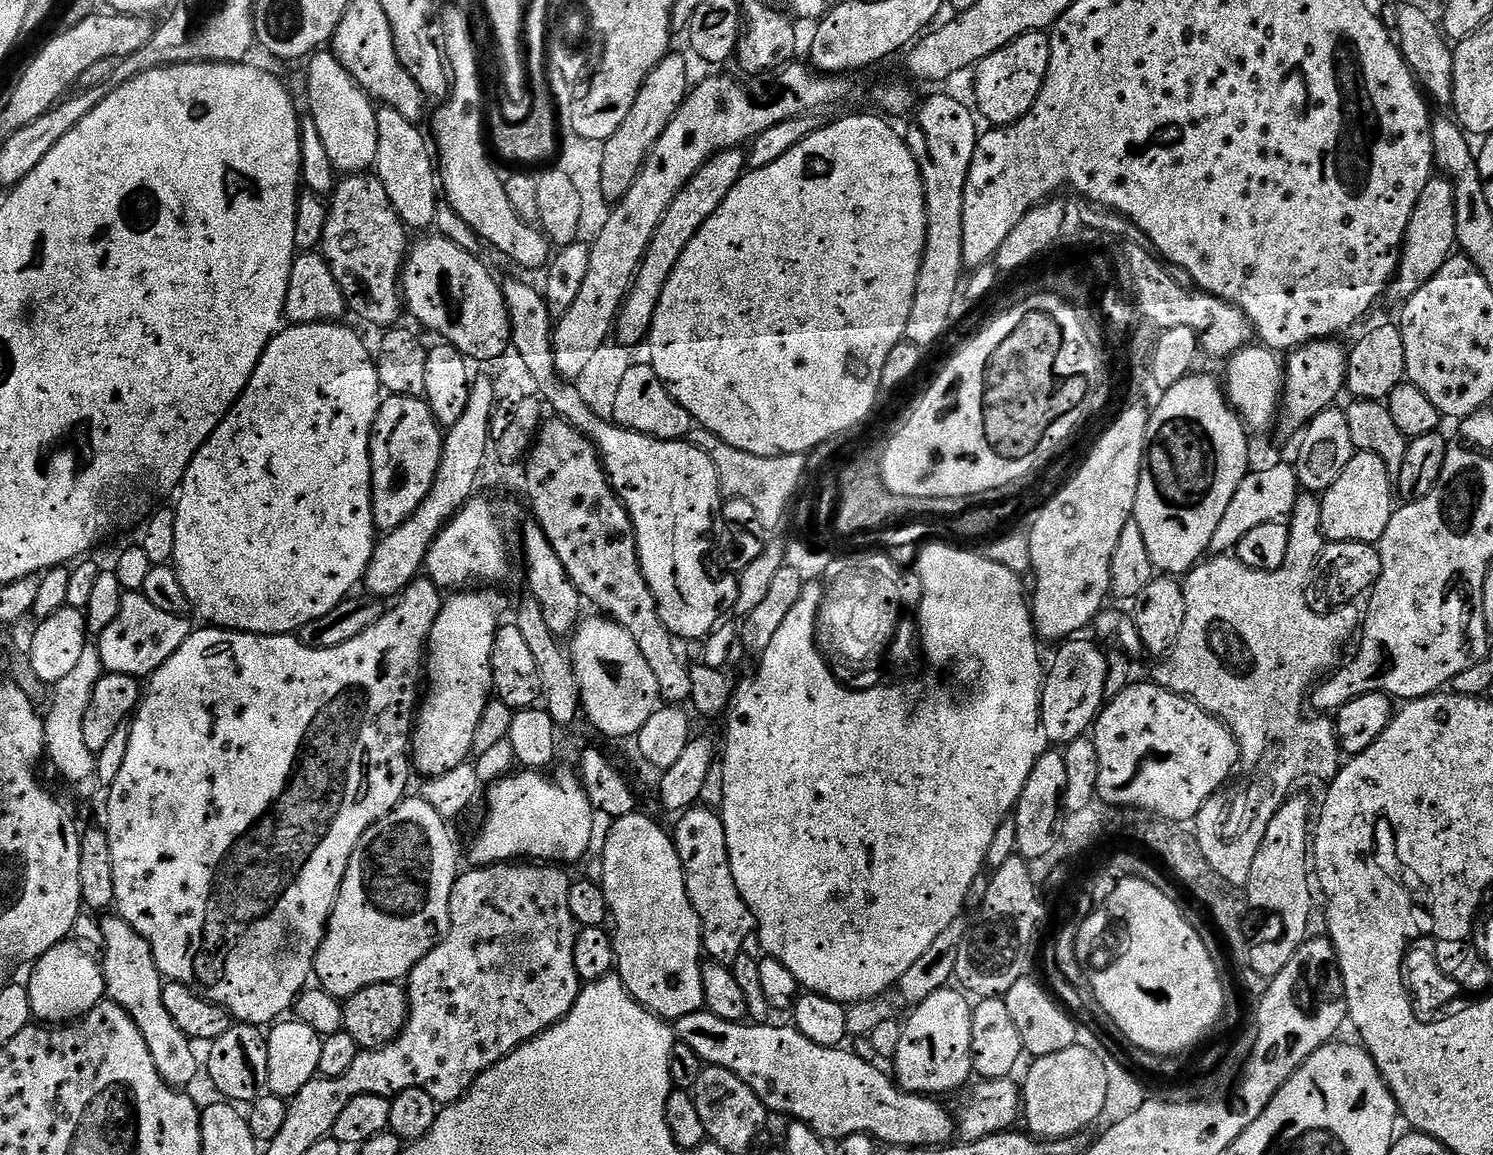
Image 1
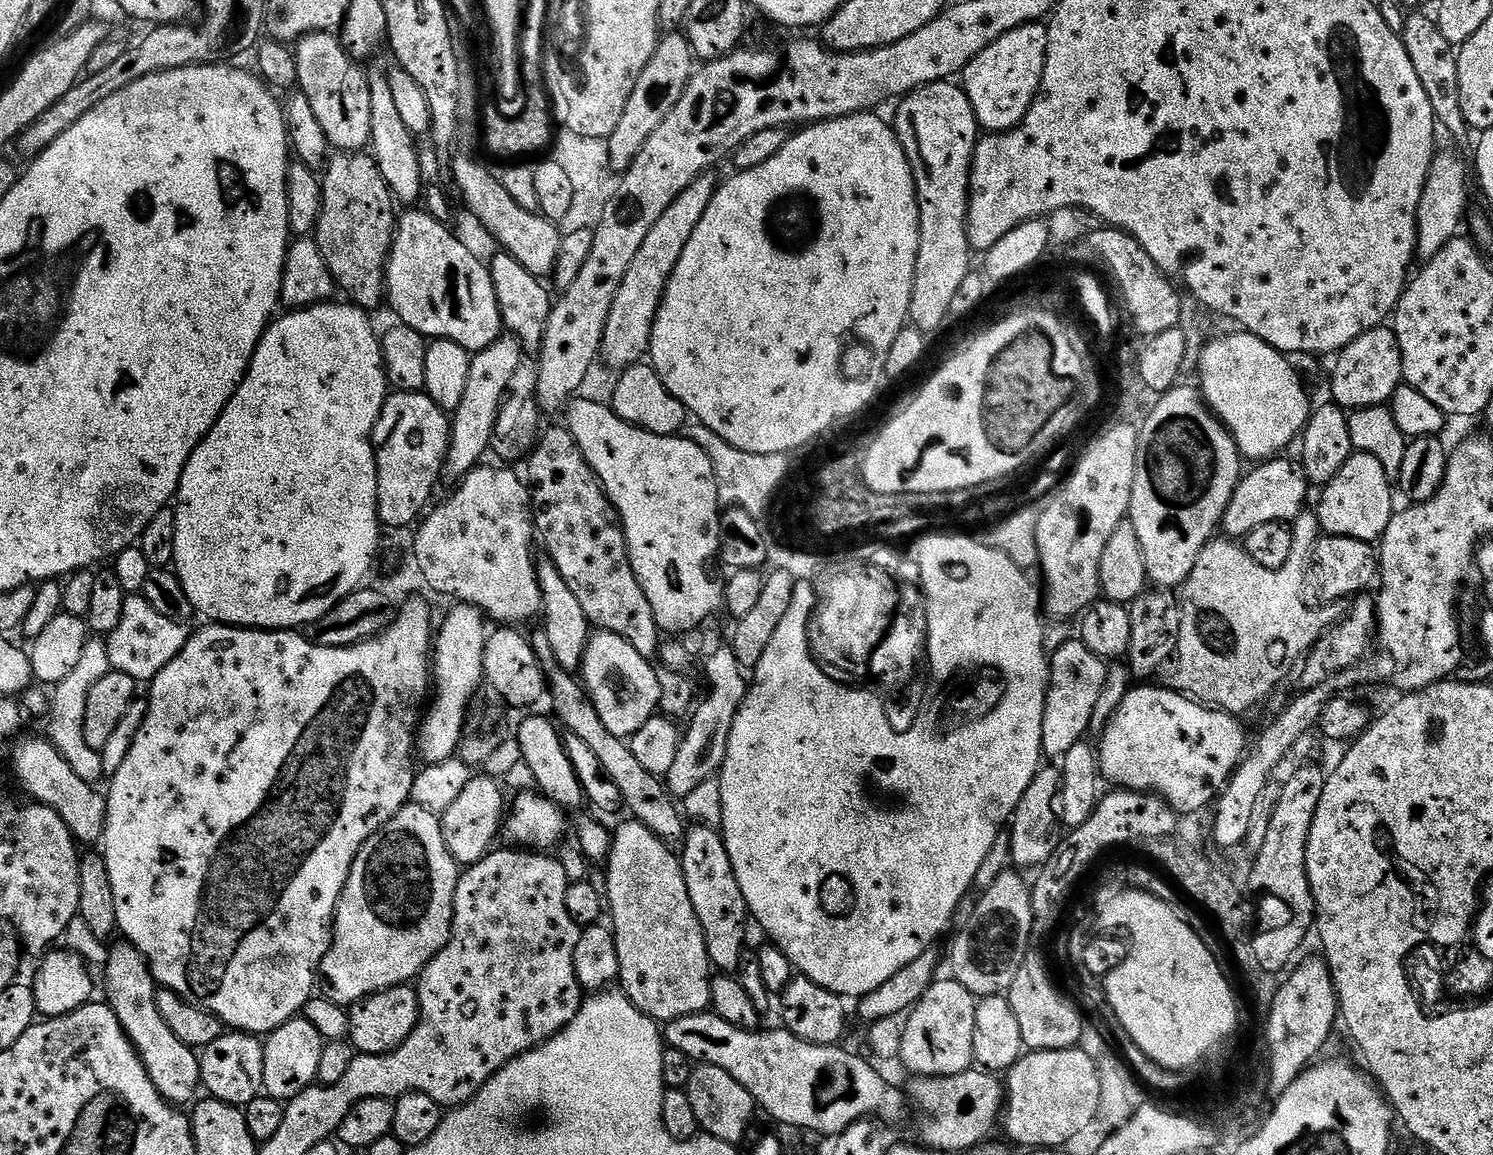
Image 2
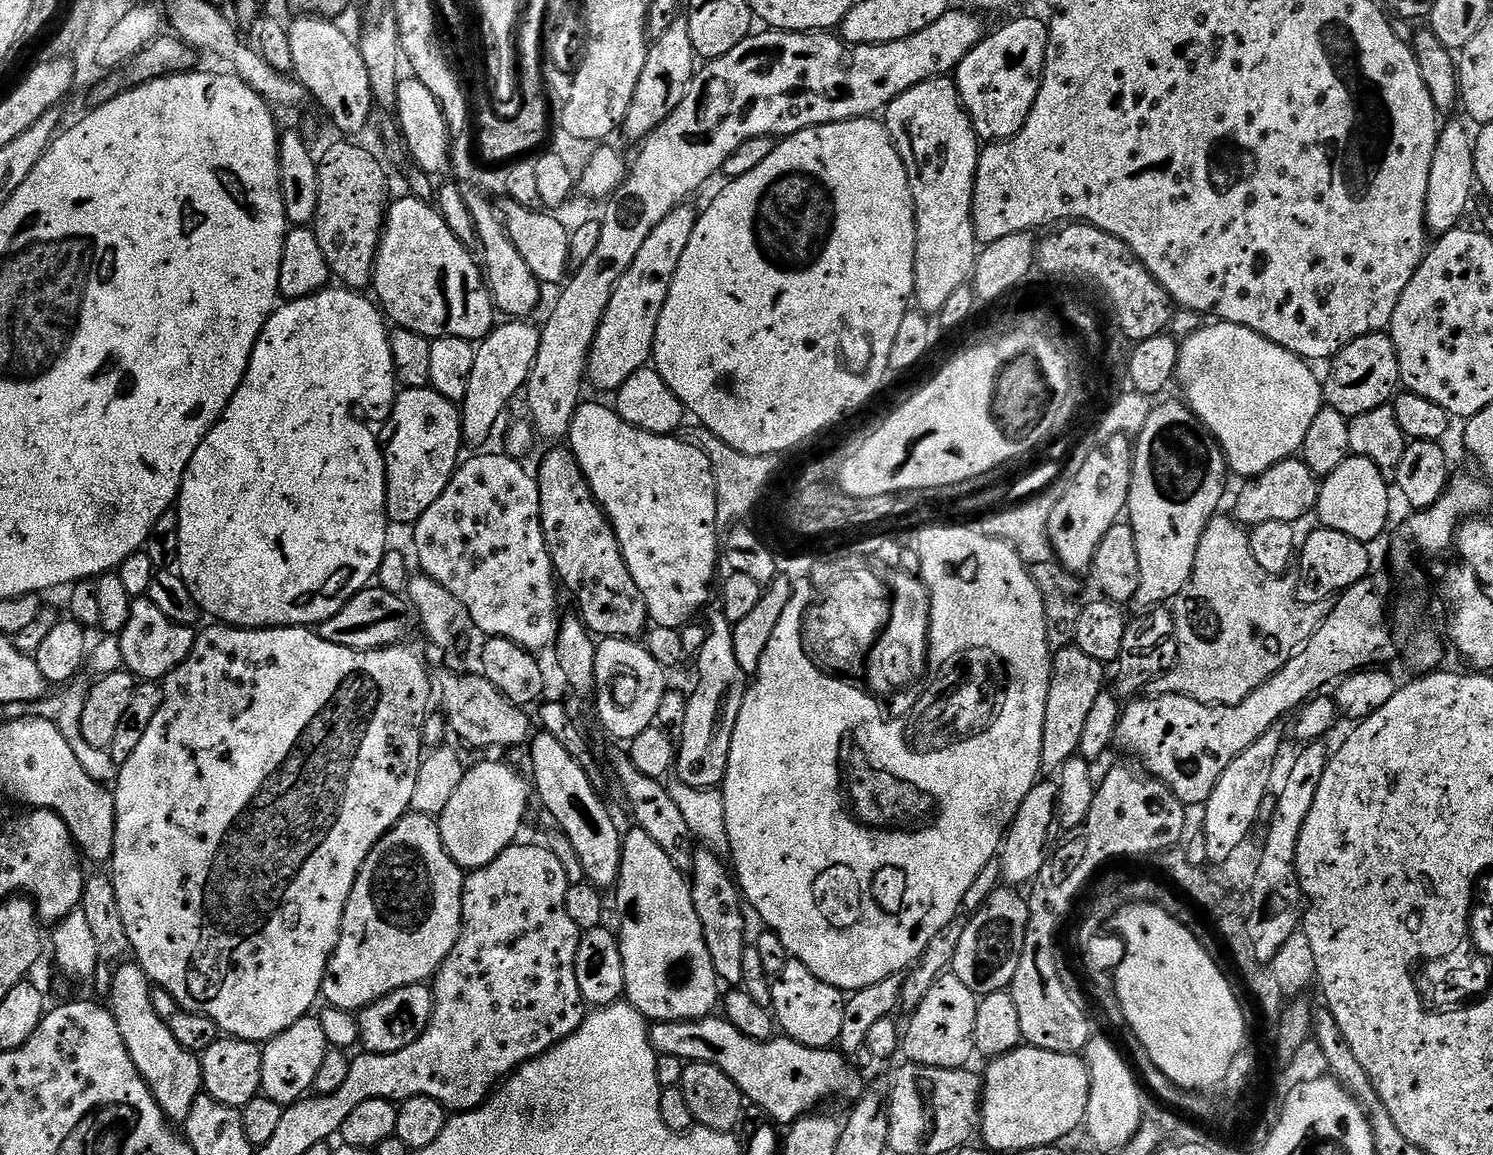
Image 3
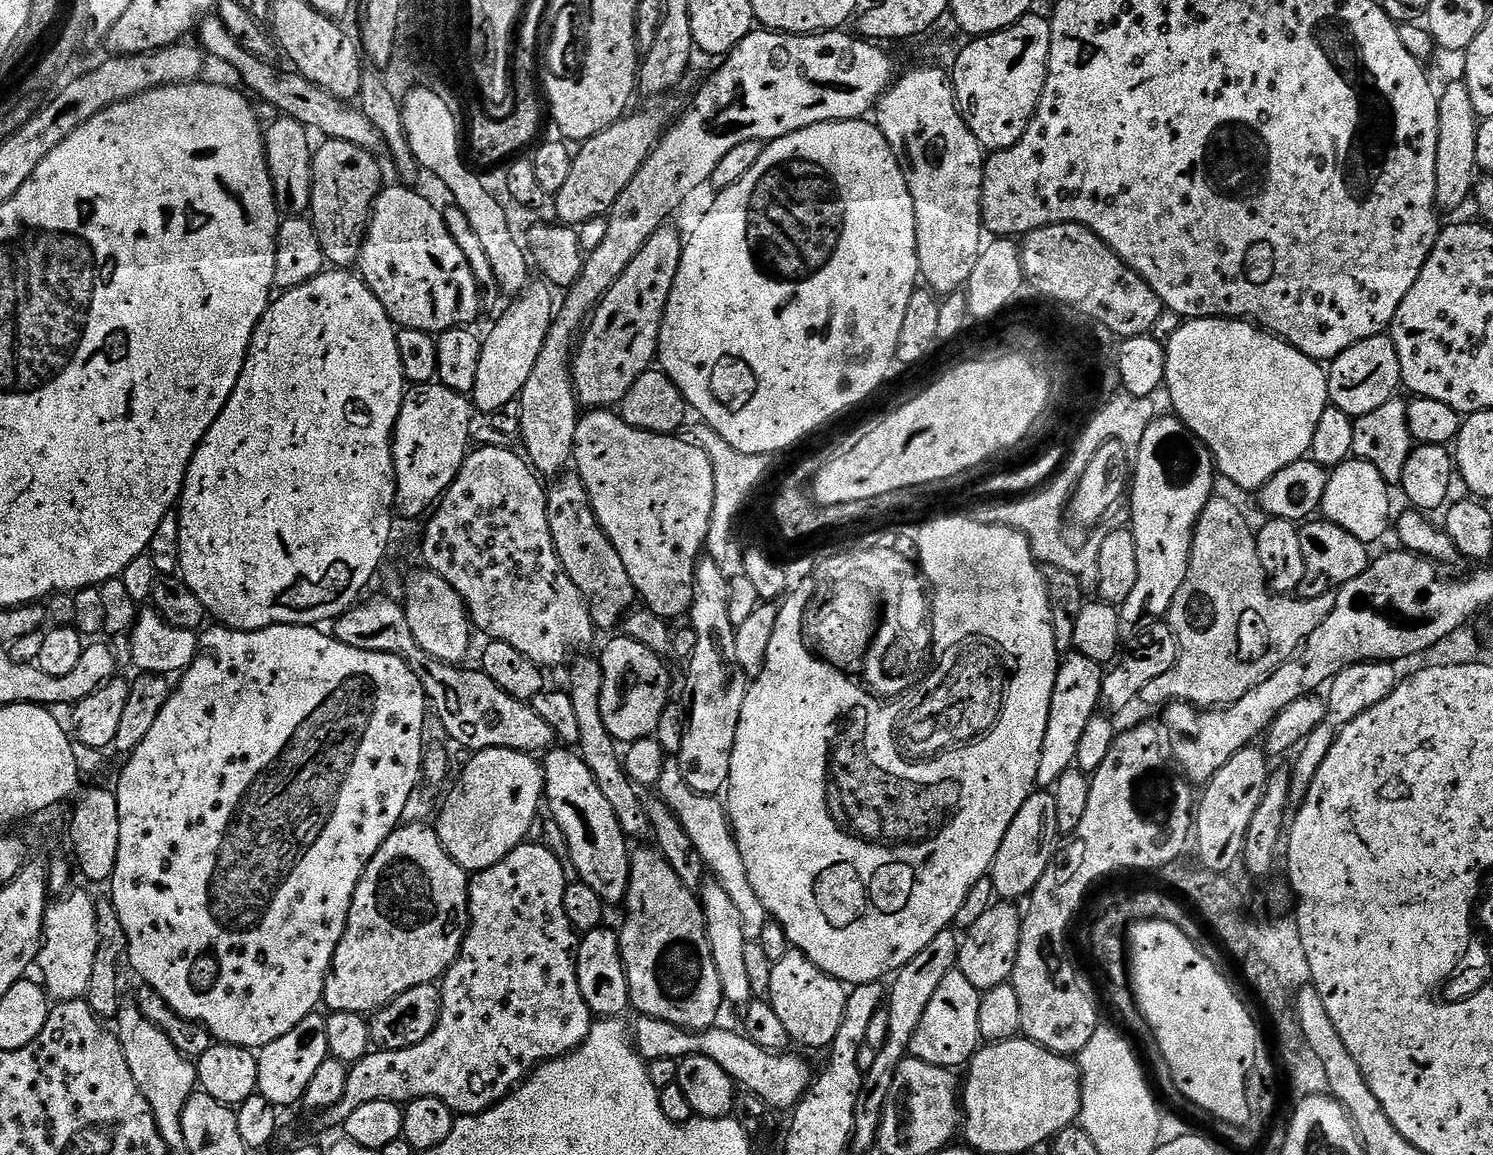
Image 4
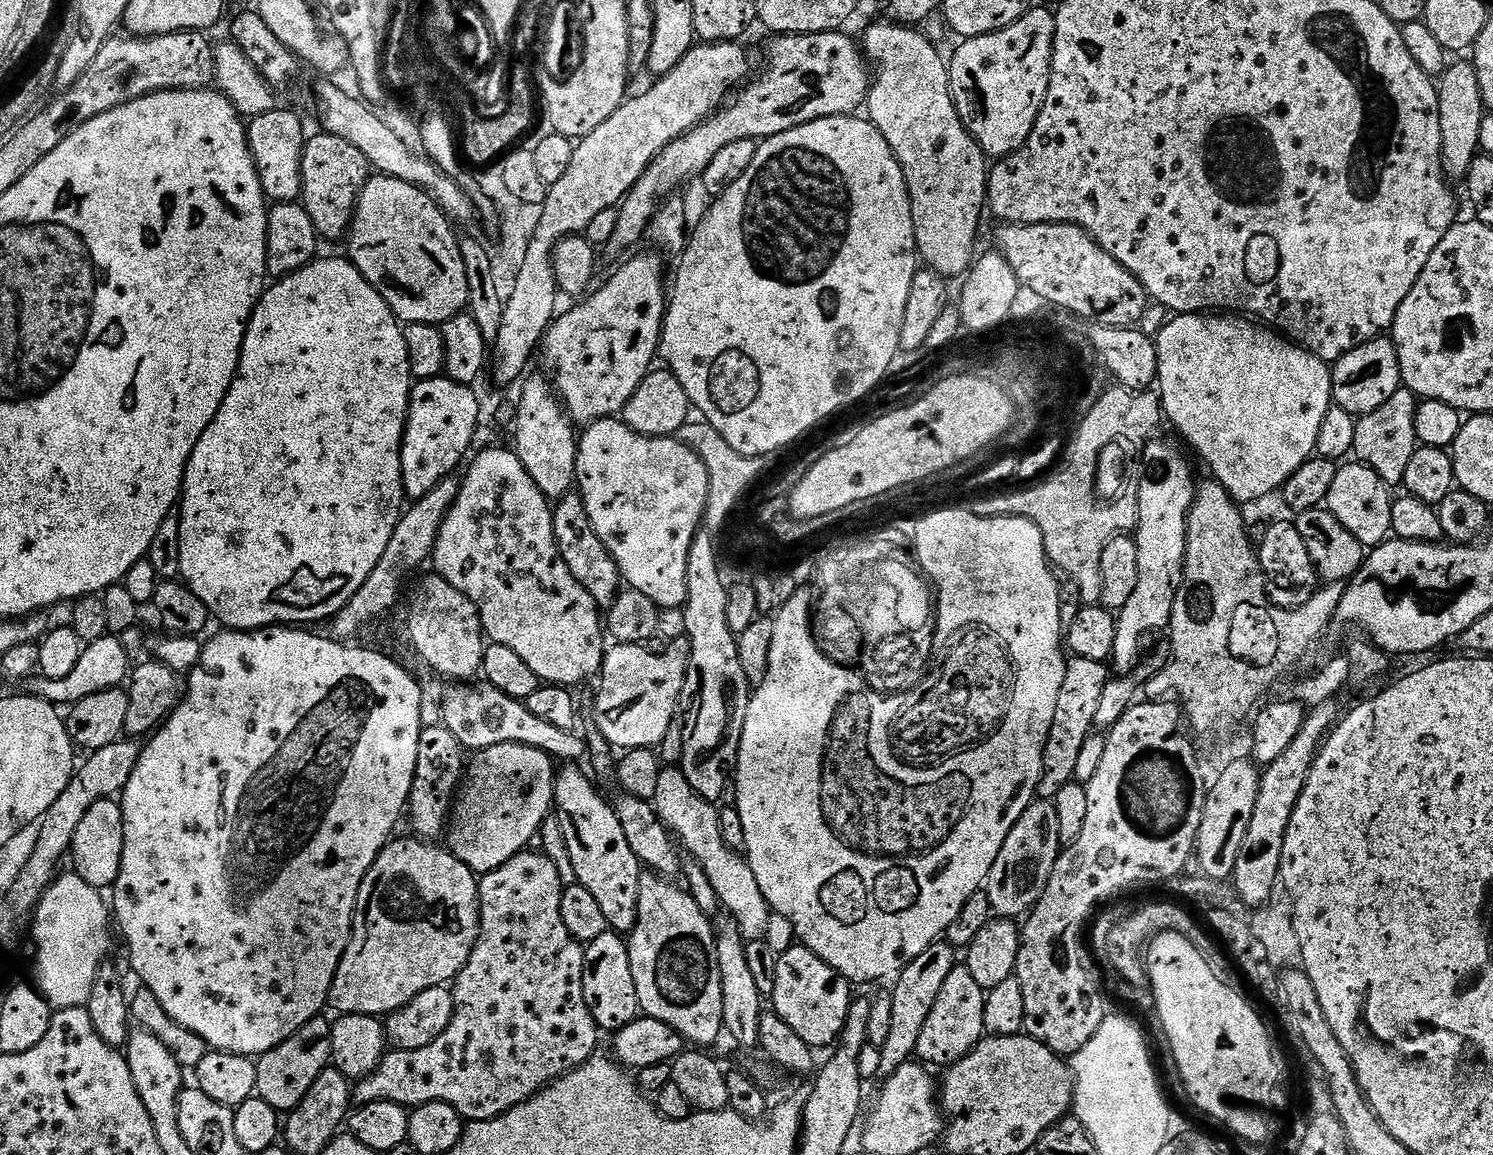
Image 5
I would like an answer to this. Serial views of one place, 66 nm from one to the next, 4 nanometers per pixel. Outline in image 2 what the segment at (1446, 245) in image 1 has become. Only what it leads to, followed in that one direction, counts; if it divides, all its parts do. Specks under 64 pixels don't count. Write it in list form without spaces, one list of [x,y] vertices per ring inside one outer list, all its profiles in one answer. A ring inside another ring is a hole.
[[[1444,150],[1437,151],[1432,158],[1432,165],[1426,174],[1426,186],[1422,190],[1422,202],[1418,202],[1418,222],[1416,224],[1416,251],[1421,261],[1427,262],[1434,258],[1434,254],[1438,254],[1438,250],[1442,250],[1442,246],[1446,246],[1450,241],[1457,239],[1461,235],[1460,223],[1464,220],[1464,211],[1468,208],[1468,176],[1470,180],[1470,168],[1464,165],[1464,160],[1456,152],[1444,152]]]

